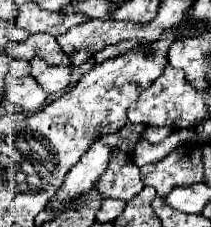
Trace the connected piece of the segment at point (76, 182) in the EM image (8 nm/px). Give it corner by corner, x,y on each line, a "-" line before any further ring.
94,141
88,153
84,153
84,157
68,171
68,177
64,179
52,201
70,201
72,197
80,197
80,193
84,191
88,193
96,179
106,171
112,151
114,149
110,149
108,145

